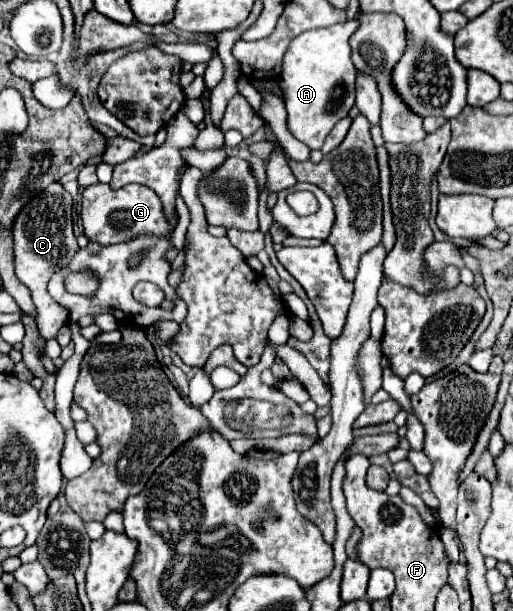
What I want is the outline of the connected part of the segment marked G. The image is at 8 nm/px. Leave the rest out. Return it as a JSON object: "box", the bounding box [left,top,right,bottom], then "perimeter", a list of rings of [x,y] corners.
{"box":[80,184,172,246],"perimeter":[[[94,184],[84,188],[80,216],[82,216],[86,238],[102,246],[130,242],[132,238],[138,238],[142,234],[162,236],[172,232],[172,224],[166,218],[166,212],[162,210],[162,202],[158,194],[154,194],[154,190],[142,184],[128,184],[120,190],[112,190],[108,184]]]}

